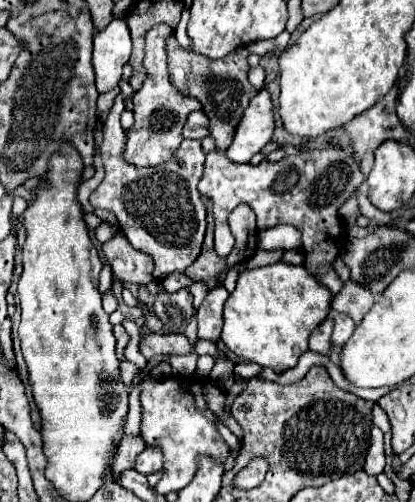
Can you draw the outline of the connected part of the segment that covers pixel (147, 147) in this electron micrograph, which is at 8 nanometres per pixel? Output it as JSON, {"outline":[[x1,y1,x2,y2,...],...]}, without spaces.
{"outline":[[157,24,147,32,147,38,145,38,145,60,143,60,143,64,147,70,147,78,145,78,143,86,133,94,135,124,129,130,129,146,125,146,125,158,137,166,153,166,153,164,167,162,183,140,181,130,183,130,183,124,185,124,189,112,201,110,199,100,193,100,193,96,181,94,169,82,165,40,173,34,175,34,175,30,171,26]]}

